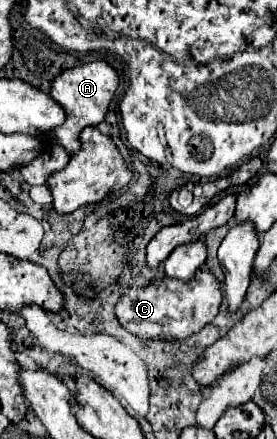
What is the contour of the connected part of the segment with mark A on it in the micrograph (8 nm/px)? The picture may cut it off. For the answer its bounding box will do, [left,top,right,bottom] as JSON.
[50,61,118,155]

